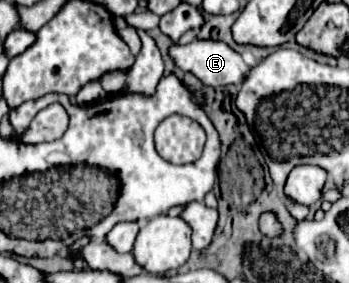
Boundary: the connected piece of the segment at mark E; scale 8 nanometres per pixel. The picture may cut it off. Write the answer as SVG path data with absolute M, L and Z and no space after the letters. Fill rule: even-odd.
M193 41L189 45L173 45L169 55L183 71L193 73L209 87L241 85L251 67L223 41Z

